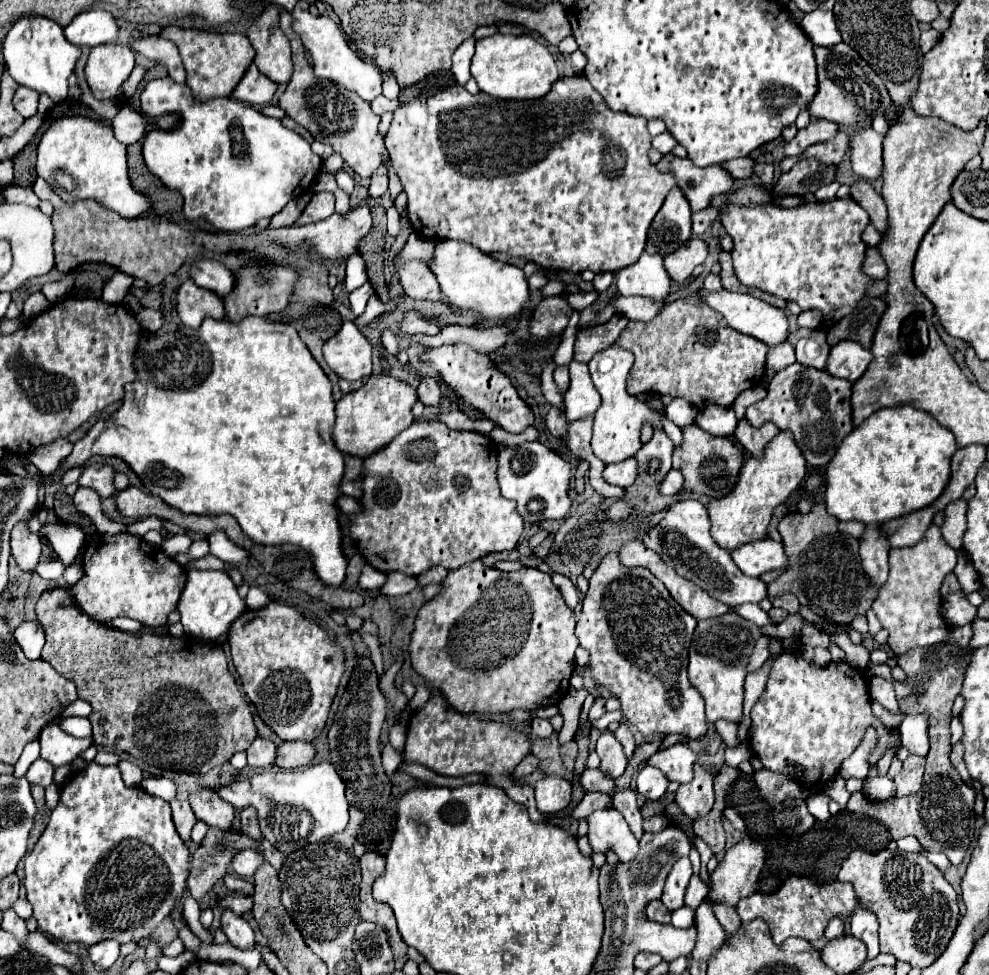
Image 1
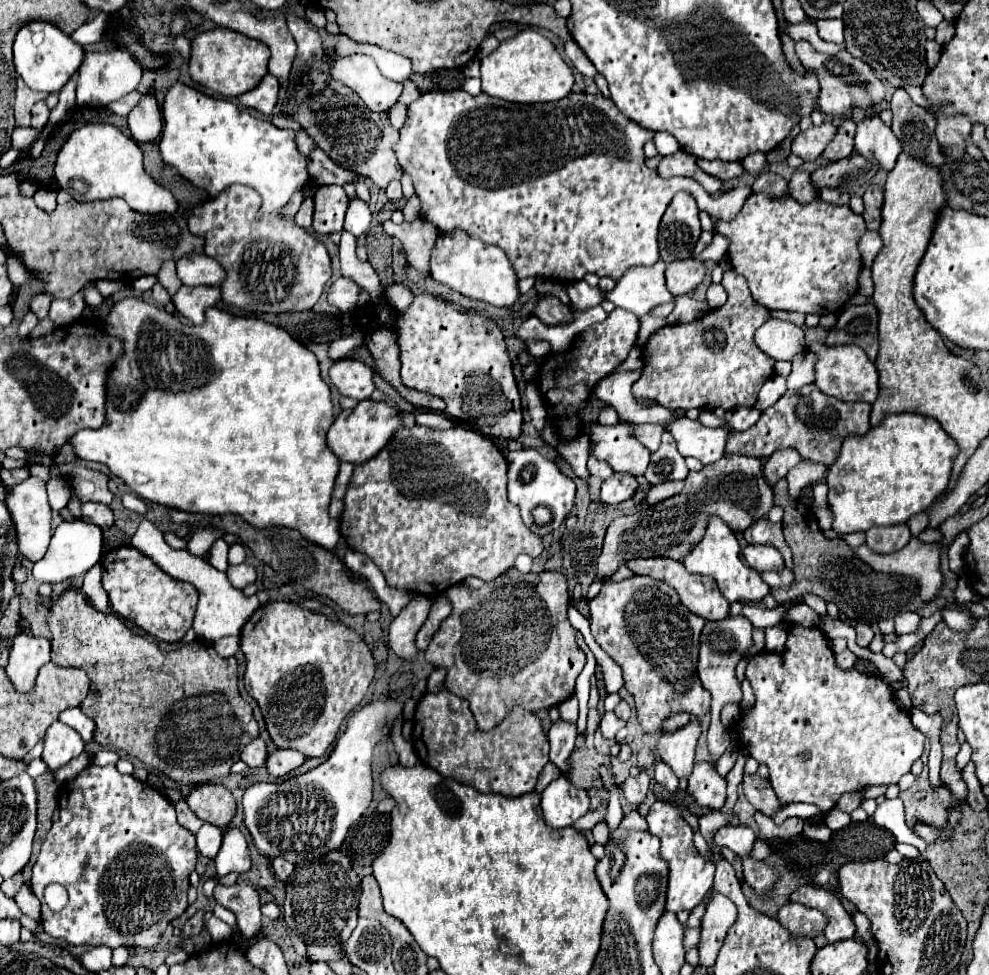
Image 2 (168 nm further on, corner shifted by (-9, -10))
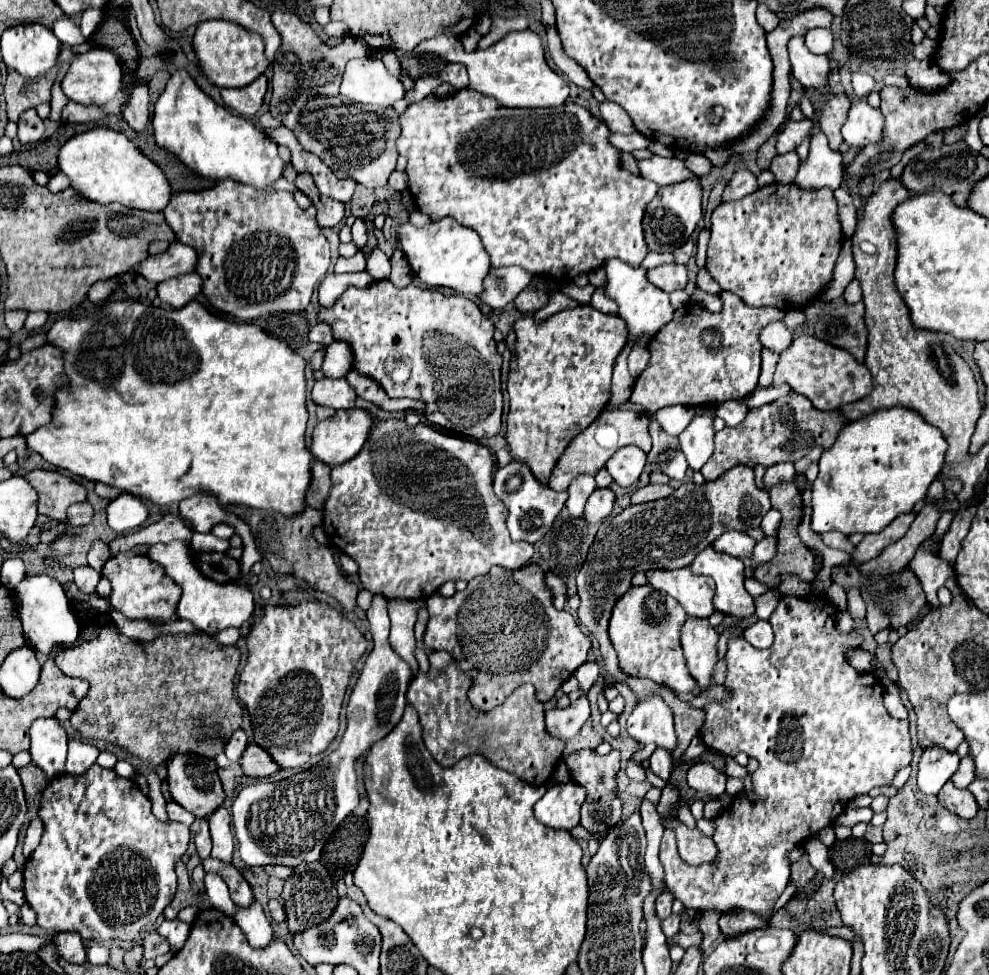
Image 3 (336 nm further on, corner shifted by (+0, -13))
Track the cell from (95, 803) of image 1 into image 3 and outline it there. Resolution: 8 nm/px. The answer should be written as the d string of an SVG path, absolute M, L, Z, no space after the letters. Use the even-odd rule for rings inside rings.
M92 765L86 773L82 775L60 775L48 783L48 787L42 793L42 803L40 803L40 813L38 817L44 821L44 835L38 845L38 849L28 857L26 867L24 867L24 897L28 905L36 911L38 915L38 927L46 929L48 933L60 933L60 931L72 931L78 933L84 941L138 941L144 937L144 933L156 923L156 919L164 913L164 909L170 905L176 893L176 873L174 867L178 859L186 853L188 841L190 841L190 831L186 825L180 823L162 823L152 815L150 809L150 799L140 791L140 787L132 779L118 777L112 769L102 769L98 765Z

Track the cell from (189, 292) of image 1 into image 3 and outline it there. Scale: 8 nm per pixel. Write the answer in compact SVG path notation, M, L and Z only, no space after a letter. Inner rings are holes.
M196 273L168 279L158 285L158 297L172 305L174 309L182 309L186 303L196 299L202 293L202 279Z

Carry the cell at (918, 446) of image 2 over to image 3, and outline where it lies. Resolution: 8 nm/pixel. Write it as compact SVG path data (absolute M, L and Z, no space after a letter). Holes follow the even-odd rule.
M892 407L848 423L840 431L836 443L820 457L820 473L812 483L812 529L816 533L840 531L844 535L882 531L900 513L910 513L914 505L926 497L928 485L938 477L944 465L946 449L948 445L940 429L926 423L918 413L910 409Z

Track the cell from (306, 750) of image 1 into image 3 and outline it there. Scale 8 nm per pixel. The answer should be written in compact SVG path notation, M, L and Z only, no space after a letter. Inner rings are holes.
M256 743L246 747L246 751L240 759L240 765L242 765L244 773L248 777L254 777L254 779L270 777L270 775L280 771L280 767L276 767L276 761L272 761L272 757L262 747L258 747Z

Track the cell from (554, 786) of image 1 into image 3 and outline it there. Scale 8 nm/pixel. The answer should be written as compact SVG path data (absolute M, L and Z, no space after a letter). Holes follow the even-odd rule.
M552 785L534 805L534 815L546 827L570 831L580 823L580 807L584 801L586 795L580 785Z

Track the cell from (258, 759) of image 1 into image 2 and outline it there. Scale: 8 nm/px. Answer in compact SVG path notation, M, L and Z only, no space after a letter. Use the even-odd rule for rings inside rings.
M255 738L253 742L249 742L243 750L241 750L241 760L247 764L247 766L265 766L265 758L267 758L267 748L265 748L265 742L261 738Z

